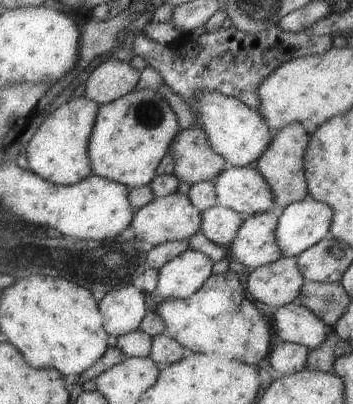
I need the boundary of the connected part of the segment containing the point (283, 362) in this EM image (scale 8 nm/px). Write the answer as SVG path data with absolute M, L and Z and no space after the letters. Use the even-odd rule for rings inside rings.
M282 341L280 344L275 344L275 348L270 350L268 361L277 372L282 375L290 375L306 368L309 351L310 348L305 345Z

